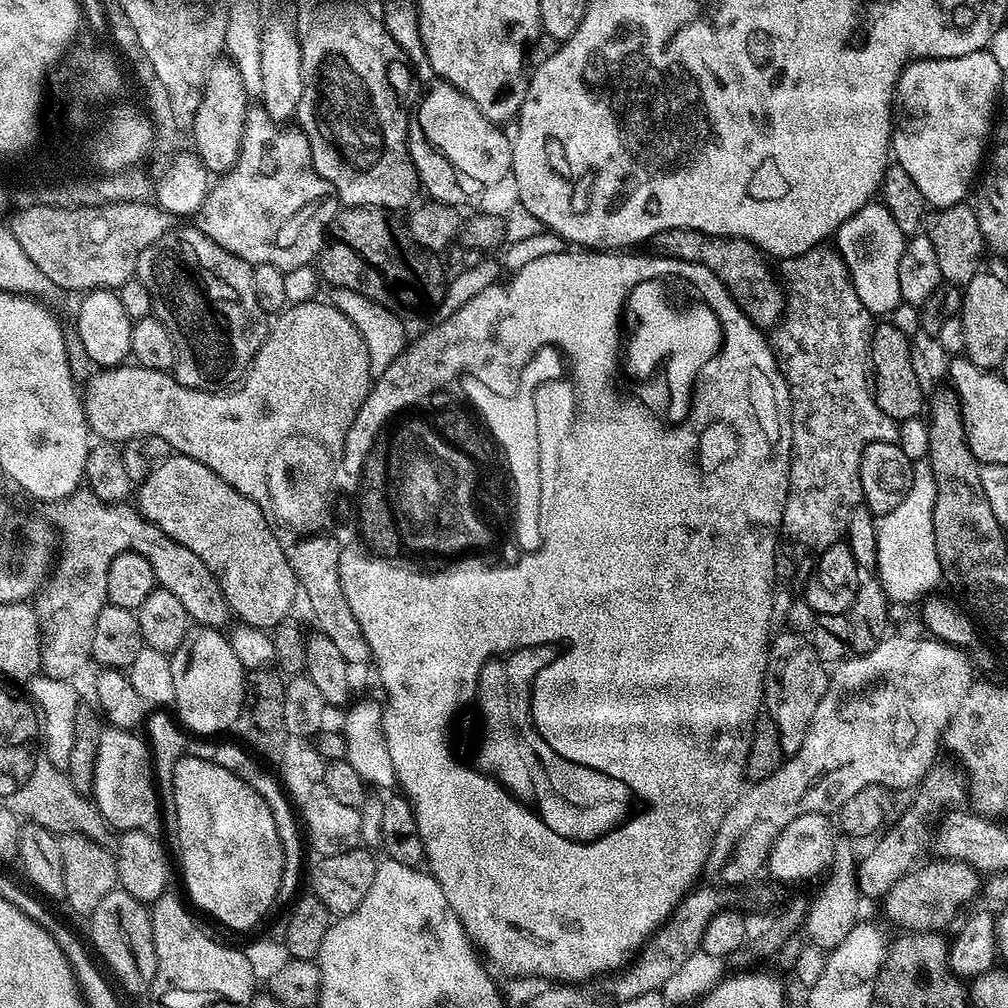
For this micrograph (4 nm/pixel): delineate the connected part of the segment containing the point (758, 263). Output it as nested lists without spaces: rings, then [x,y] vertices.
[[[693,228],[662,230],[650,241],[651,251],[658,256],[682,262],[694,262],[706,272],[712,272],[732,295],[732,300],[744,312],[744,317],[761,330],[771,330],[784,319],[784,289],[781,281],[768,269],[765,253],[748,240],[737,236],[707,236]]]

